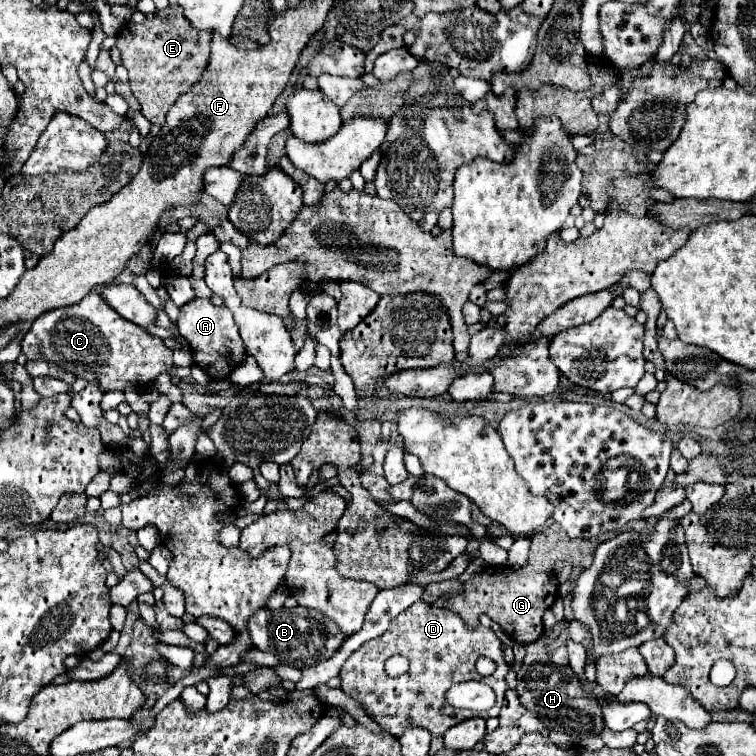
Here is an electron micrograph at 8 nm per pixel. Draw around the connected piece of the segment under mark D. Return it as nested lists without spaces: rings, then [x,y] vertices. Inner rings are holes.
[[[419,600],[401,614],[397,614],[379,638],[369,640],[359,650],[355,650],[341,666],[339,678],[341,690],[347,696],[355,698],[357,704],[365,710],[365,714],[373,718],[391,736],[399,738],[407,728],[413,726],[425,728],[433,736],[443,736],[449,728],[473,716],[471,710],[457,710],[449,706],[445,702],[445,690],[457,682],[479,680],[491,686],[497,696],[495,706],[489,712],[483,712],[481,718],[499,716],[507,690],[505,674],[509,672],[509,668],[511,666],[503,660],[501,642],[493,630],[483,630],[481,626],[471,630],[457,614],[449,612],[447,608],[435,608]],[[395,654],[407,656],[411,668],[409,672],[391,678],[385,672],[385,660]],[[479,656],[489,656],[497,664],[497,670],[491,676],[477,674],[475,662]]]

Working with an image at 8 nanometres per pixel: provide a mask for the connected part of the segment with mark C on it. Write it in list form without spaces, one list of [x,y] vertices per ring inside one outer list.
[[[89,292],[75,306],[57,308],[39,316],[25,334],[21,346],[27,360],[43,358],[77,378],[97,382],[103,392],[125,392],[129,384],[143,388],[155,382],[159,374],[173,368],[173,352],[163,344],[163,340],[131,322],[125,322],[125,318],[121,318],[97,292]]]

